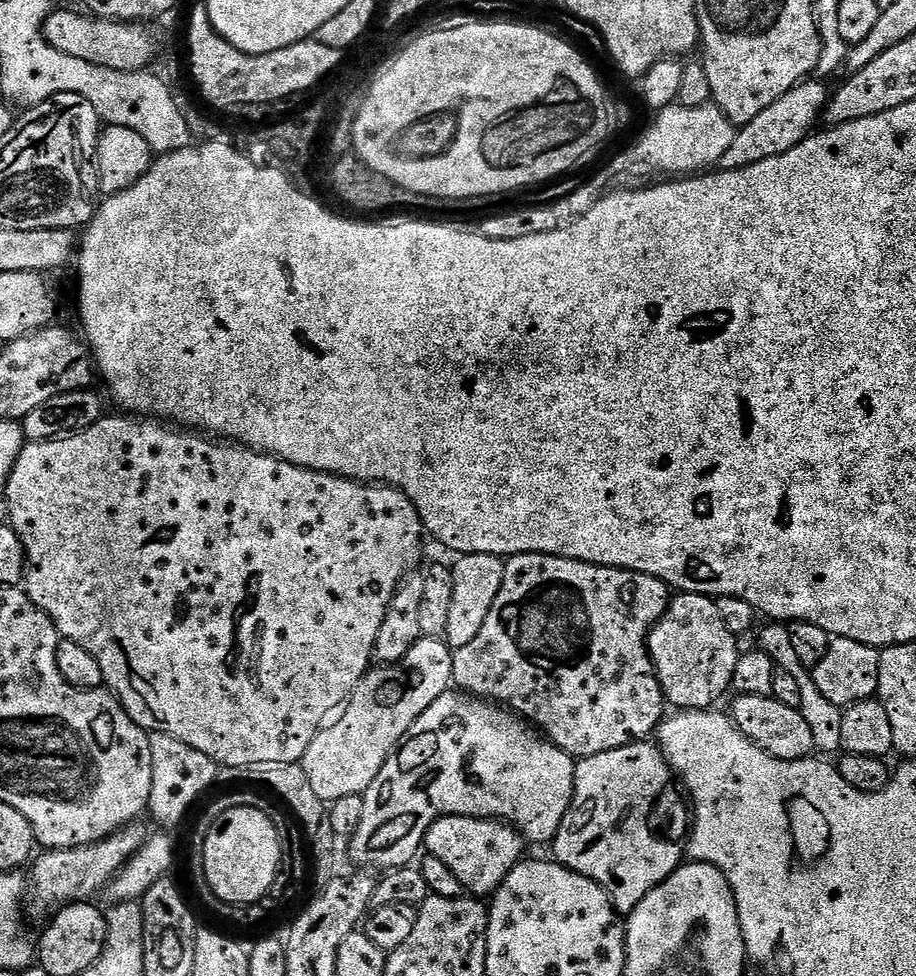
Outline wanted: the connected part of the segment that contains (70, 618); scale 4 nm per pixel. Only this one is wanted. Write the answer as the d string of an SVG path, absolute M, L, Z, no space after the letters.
M135 414L115 415L105 415L104 419L99 420L94 426L81 432L73 432L71 436L61 436L58 440L33 440L25 443L21 450L20 457L9 476L7 519L24 544L26 571L22 581L23 587L29 598L56 623L57 630L63 639L74 641L98 660L104 675L103 683L116 693L120 705L128 711L130 718L140 728L173 735L174 738L186 742L188 746L209 755L219 766L223 766L225 769L228 767L228 770L235 770L238 766L250 766L250 762L301 763L306 750L310 750L310 742L314 742L314 738L320 733L321 728L325 727L329 717L347 701L348 697L352 695L352 691L358 686L360 679L370 670L378 642L378 630L382 630L382 618L386 618L386 610L390 606L394 594L400 588L401 580L409 575L411 568L408 567L419 558L420 547L423 546L424 540L426 541L424 524L420 520L418 510L412 505L410 498L406 498L406 494L399 488L373 486L368 482L347 480L345 476L332 476L329 472L315 472L310 468L299 468L290 462L279 460L276 456L255 452L253 448L246 448L243 444L221 442L219 439L209 438L199 431L181 430L179 427L169 426L155 418L141 418Z

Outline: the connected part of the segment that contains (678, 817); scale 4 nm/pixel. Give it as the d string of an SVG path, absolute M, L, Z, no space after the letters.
M633 742L602 754L583 757L577 763L572 801L555 840L550 844L555 863L602 886L621 914L632 913L650 890L676 872L685 859L685 841L690 835L689 801L663 751L655 743L648 743L652 742Z

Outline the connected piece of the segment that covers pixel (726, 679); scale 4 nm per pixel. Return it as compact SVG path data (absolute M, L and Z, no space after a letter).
M680 592L671 597L664 617L653 624L648 633L648 653L652 659L652 665L656 671L656 677L660 683L660 689L664 692L664 699L669 705L673 704L676 710L691 710L694 708L711 709L715 700L724 696L724 691L732 688L734 678L734 666L738 666L738 658L742 651L738 646L738 638L730 630L726 630L726 622L718 614L718 606L715 599L693 592Z

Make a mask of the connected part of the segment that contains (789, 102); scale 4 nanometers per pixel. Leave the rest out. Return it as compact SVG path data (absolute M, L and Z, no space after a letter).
M809 78L791 88L774 106L766 106L754 122L743 125L737 131L734 142L730 142L730 150L722 154L719 167L725 172L736 172L739 168L750 166L754 162L762 162L766 158L774 158L778 154L786 154L794 146L798 146L817 127L824 107L828 104L830 88L819 79Z

